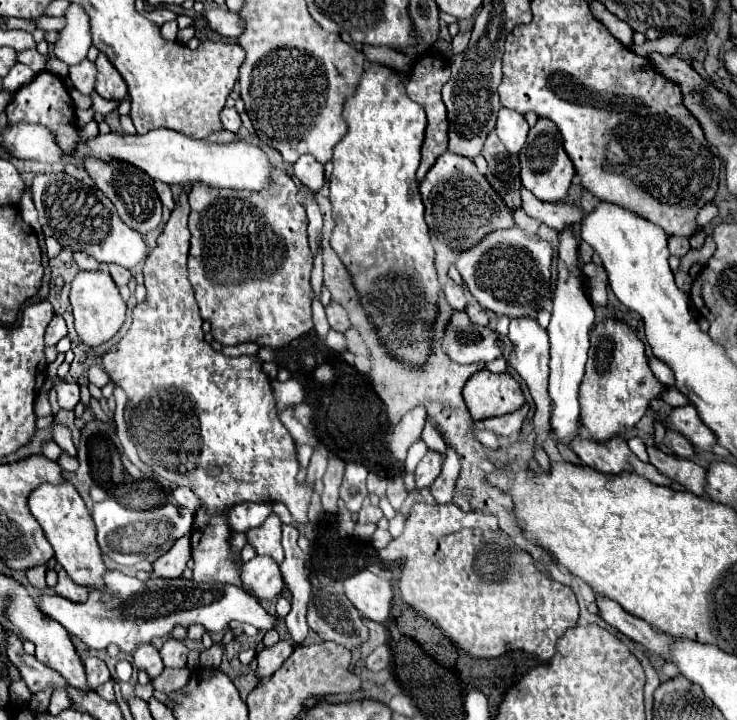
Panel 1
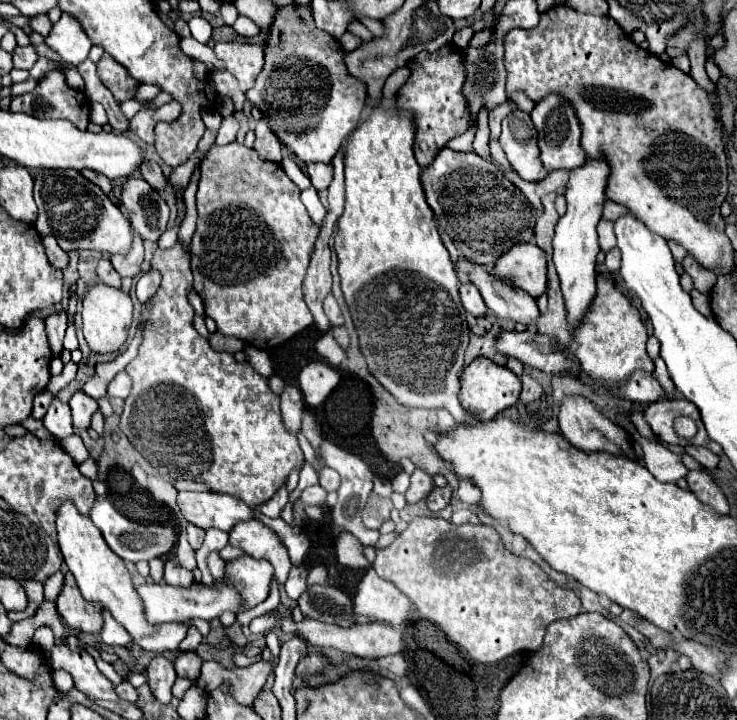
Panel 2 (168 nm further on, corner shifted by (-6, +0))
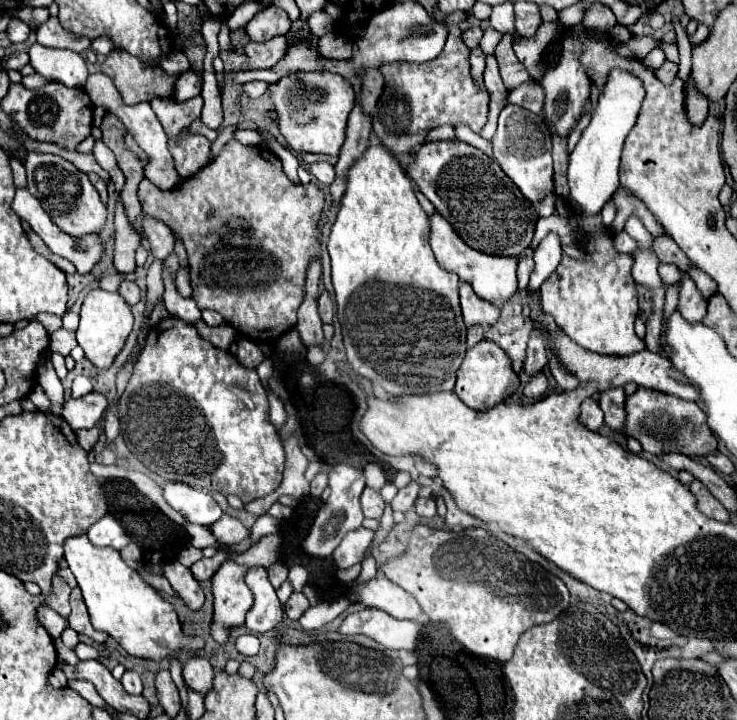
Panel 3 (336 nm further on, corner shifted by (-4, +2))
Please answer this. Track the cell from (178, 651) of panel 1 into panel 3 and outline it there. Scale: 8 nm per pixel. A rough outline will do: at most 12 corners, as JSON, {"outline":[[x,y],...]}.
{"outline":[[190,657],[182,677],[188,687],[206,695],[214,671],[206,657]]}

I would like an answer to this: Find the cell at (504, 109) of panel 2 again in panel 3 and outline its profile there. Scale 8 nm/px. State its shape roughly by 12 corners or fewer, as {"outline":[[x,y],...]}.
{"outline":[[538,81],[510,91],[506,105],[542,111],[542,89]]}

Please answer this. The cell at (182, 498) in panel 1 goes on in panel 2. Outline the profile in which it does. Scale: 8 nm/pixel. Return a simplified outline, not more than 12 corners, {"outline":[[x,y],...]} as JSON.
{"outline":[[178,491],[180,513],[200,529],[230,531],[252,507],[222,493]]}

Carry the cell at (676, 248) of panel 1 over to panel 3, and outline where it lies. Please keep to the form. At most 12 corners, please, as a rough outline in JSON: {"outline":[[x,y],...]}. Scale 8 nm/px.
{"outline":[[656,237],[654,253],[662,263],[674,263],[682,275],[690,273],[690,259],[668,237]]}

